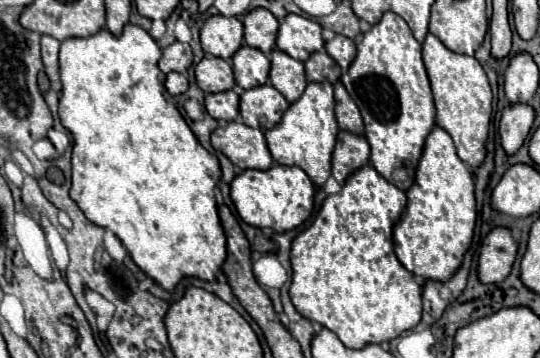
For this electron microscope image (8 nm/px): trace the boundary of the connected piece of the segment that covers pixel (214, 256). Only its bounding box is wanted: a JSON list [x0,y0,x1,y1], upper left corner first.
[59,24,225,290]

